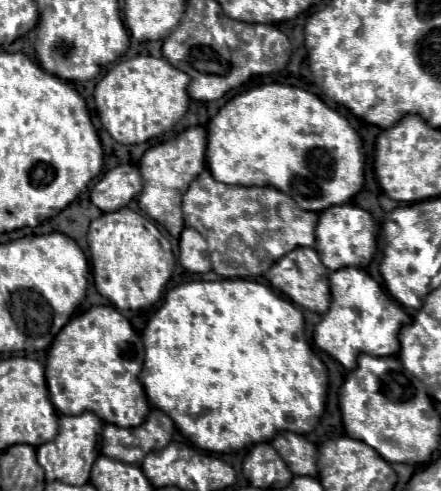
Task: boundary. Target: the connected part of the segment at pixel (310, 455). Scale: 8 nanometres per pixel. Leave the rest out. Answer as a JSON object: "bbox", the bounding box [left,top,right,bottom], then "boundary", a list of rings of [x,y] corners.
{"bbox":[271,433,317,475],"boundary":[[[279,433],[271,445],[279,451],[281,459],[287,463],[287,467],[293,471],[293,475],[317,475],[317,447],[309,443],[303,435],[297,433]]]}

